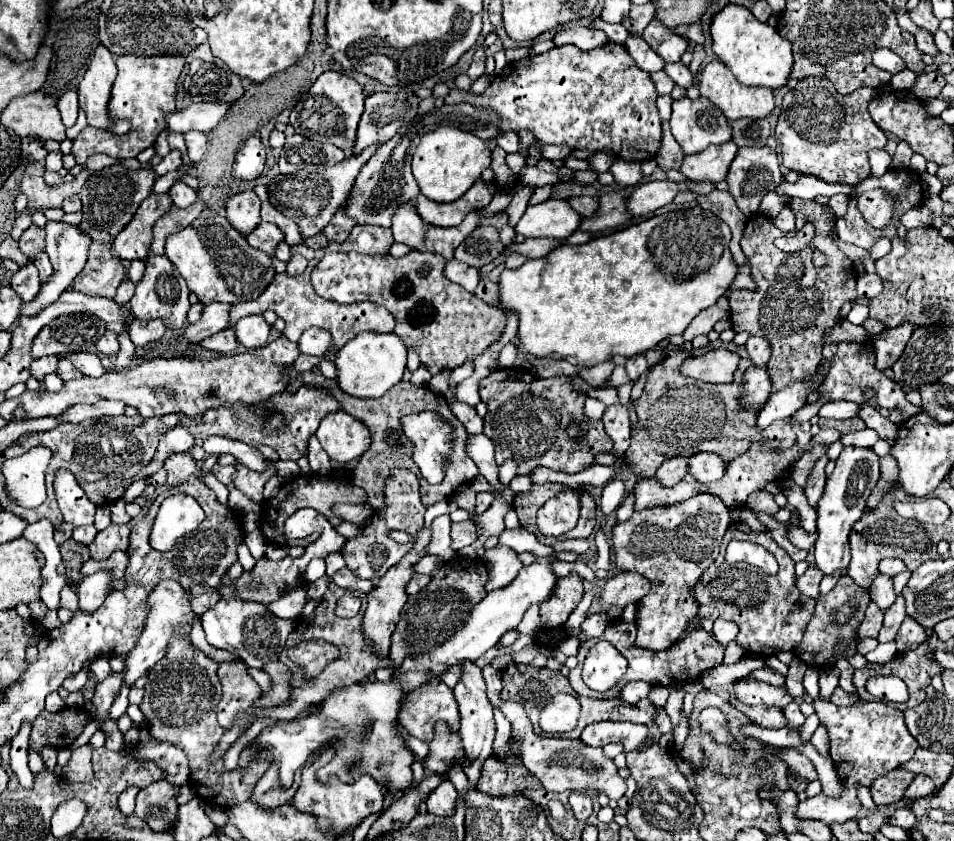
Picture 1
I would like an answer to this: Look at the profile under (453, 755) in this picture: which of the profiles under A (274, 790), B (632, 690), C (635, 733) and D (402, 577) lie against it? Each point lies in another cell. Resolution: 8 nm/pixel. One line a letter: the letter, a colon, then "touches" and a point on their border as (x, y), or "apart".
A: apart
B: apart
C: apart
D: apart

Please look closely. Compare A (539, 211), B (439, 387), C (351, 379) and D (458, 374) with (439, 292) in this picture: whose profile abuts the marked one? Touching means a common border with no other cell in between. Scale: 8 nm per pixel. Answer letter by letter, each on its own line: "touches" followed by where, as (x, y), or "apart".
A: apart
B: touches (441, 370)
C: touches (401, 339)
D: touches (461, 364)

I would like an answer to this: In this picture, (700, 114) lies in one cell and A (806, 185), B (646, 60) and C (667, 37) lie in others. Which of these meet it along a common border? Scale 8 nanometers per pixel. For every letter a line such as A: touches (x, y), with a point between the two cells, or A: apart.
A: apart
B: apart
C: apart

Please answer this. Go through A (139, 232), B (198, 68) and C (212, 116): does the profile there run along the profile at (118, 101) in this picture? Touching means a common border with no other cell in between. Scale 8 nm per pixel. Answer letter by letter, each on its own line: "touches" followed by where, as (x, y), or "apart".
A: apart
B: touches (176, 84)
C: touches (167, 116)

